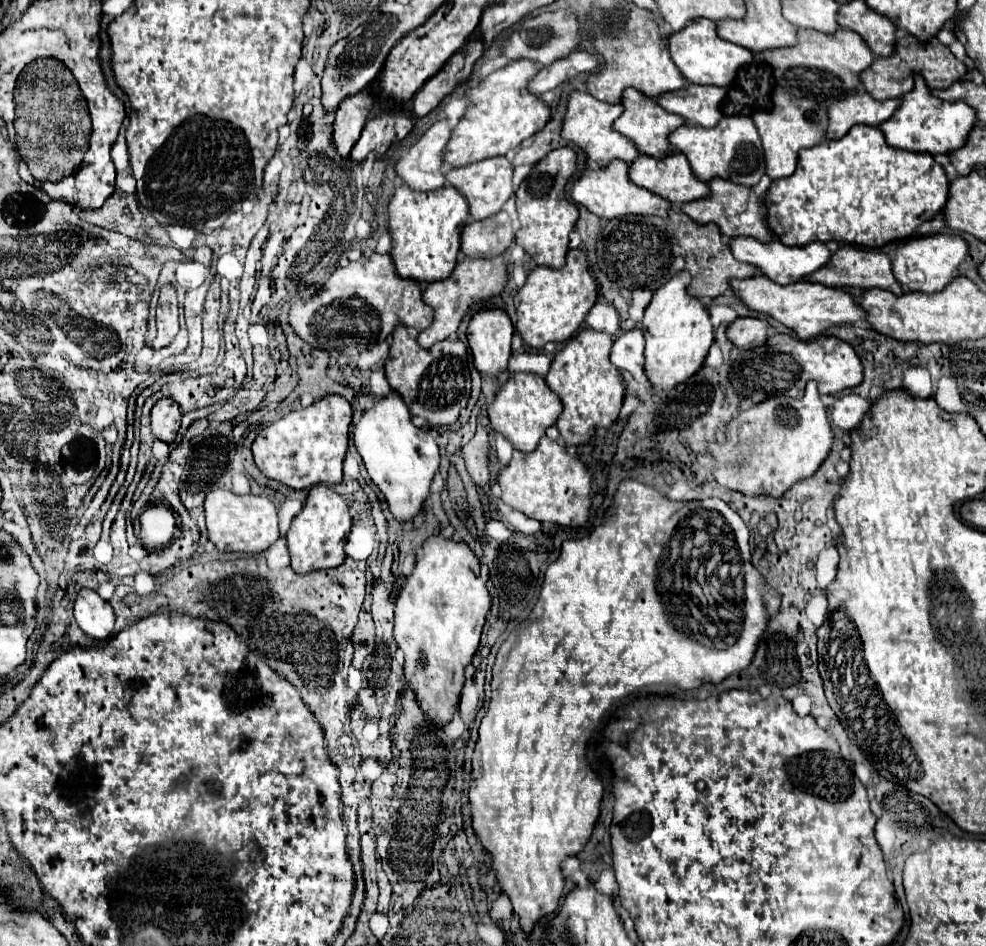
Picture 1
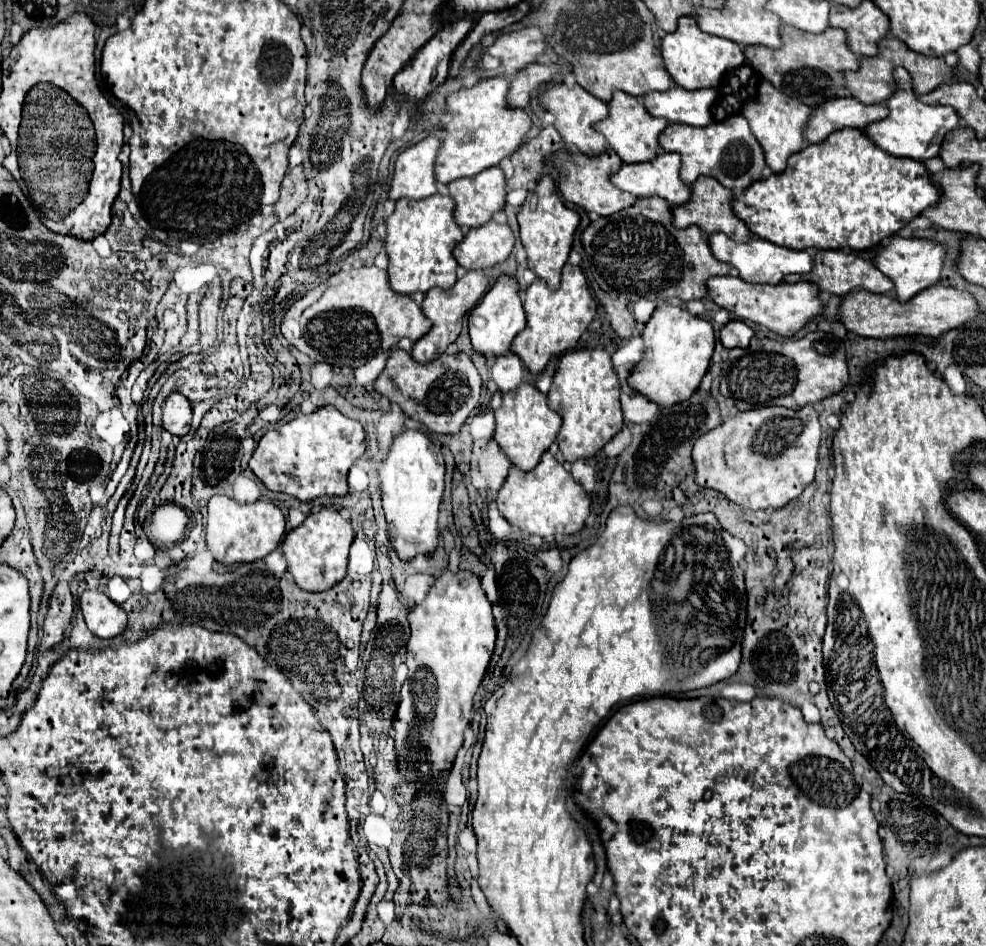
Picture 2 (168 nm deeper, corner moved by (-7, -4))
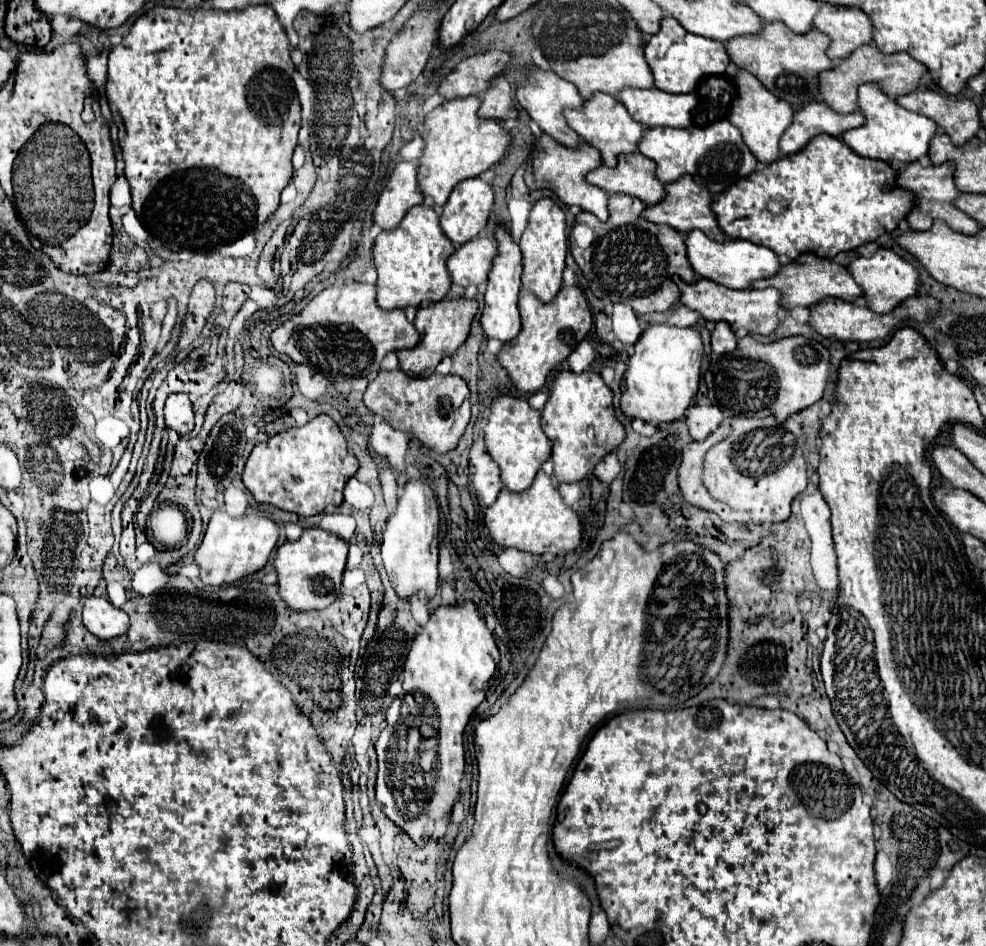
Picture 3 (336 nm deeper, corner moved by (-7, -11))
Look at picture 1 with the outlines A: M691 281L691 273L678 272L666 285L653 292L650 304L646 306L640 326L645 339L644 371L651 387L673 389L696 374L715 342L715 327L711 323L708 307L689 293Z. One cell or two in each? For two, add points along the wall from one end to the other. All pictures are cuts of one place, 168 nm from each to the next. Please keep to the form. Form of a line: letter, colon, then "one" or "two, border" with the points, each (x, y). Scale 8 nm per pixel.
A: one

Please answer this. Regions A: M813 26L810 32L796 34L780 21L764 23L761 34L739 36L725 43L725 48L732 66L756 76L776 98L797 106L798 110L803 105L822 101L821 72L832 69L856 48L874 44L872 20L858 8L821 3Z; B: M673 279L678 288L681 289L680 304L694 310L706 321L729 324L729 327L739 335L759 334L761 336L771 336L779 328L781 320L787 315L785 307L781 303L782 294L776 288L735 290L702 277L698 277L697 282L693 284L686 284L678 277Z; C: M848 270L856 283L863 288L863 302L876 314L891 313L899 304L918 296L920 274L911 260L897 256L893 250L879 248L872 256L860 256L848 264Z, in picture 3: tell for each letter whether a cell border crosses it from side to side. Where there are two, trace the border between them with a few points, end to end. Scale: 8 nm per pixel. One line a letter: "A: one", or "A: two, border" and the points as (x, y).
A: two, border (814, 29), (822, 31), (828, 37), (829, 44), (826, 51), (834, 64)
B: one
C: one

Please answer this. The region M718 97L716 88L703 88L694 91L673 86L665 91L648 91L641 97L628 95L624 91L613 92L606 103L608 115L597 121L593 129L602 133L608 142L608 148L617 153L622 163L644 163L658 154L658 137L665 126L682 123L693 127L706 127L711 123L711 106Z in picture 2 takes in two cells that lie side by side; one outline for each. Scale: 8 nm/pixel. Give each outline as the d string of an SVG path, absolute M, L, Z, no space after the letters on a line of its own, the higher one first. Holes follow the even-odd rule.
M675 85L665 91L648 91L640 98L652 117L663 118L668 124L706 127L713 121L711 106L717 97L716 88L691 91Z
M621 90L613 92L610 101L606 105L608 107L607 117L597 121L593 125L593 129L605 136L608 148L617 153L622 163L644 163L644 161L649 161L651 157L658 154L658 137L668 124L666 120L652 117L652 115L647 113L640 97L628 95Z

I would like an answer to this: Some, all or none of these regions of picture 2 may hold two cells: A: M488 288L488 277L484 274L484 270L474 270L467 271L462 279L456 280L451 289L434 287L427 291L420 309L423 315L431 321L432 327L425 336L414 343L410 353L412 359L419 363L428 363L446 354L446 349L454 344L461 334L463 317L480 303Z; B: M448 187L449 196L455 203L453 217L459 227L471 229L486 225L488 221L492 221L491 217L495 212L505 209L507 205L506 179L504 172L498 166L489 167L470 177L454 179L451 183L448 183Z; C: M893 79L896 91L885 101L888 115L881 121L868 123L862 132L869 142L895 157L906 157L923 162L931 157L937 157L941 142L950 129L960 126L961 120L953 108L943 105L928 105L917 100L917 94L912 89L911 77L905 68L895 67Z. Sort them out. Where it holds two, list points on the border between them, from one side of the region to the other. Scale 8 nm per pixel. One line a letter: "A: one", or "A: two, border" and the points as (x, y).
A: one
B: one
C: one

